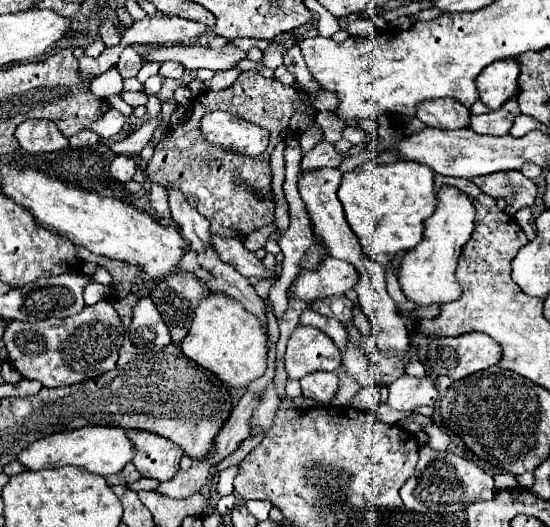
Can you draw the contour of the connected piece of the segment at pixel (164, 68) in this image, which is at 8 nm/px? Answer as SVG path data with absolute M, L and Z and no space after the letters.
M163 63L161 65L161 69L159 69L159 73L163 75L163 77L173 77L173 79L179 79L181 75L183 75L183 65L179 65L179 63Z

